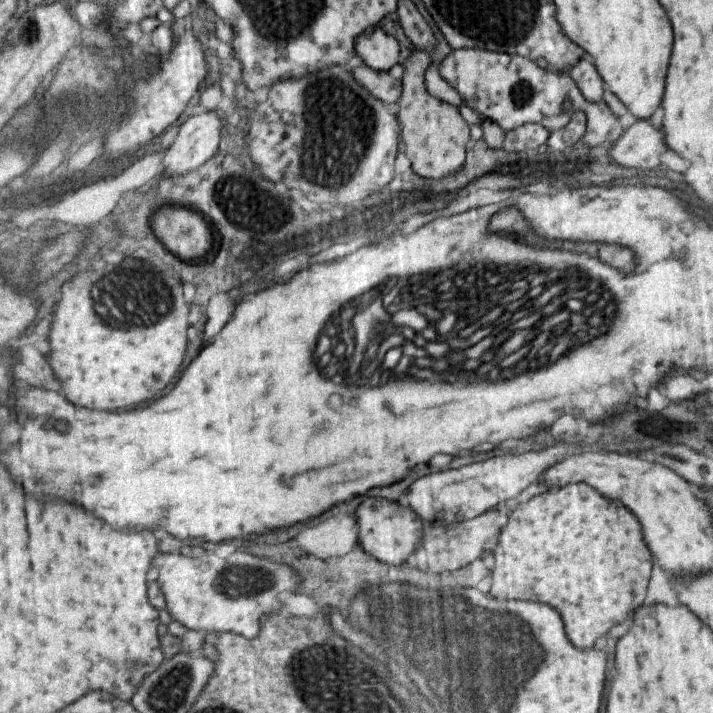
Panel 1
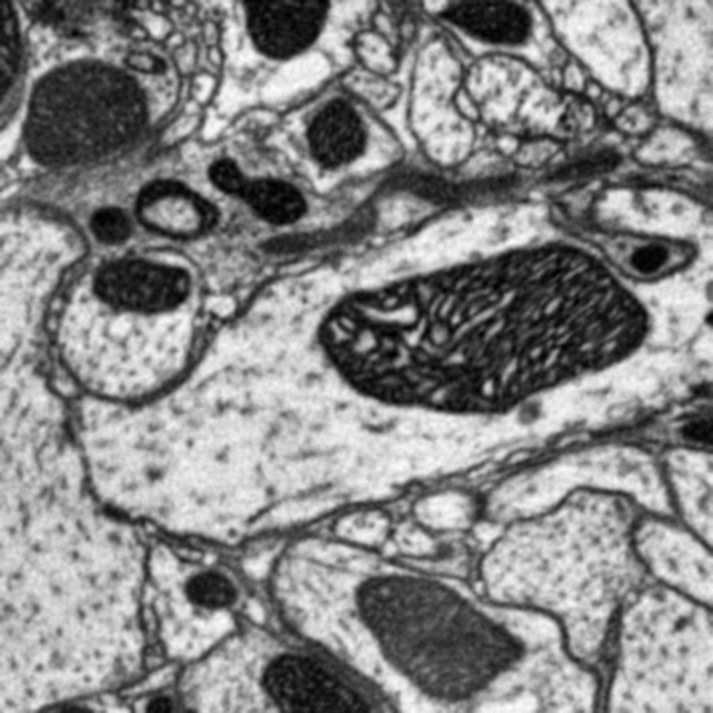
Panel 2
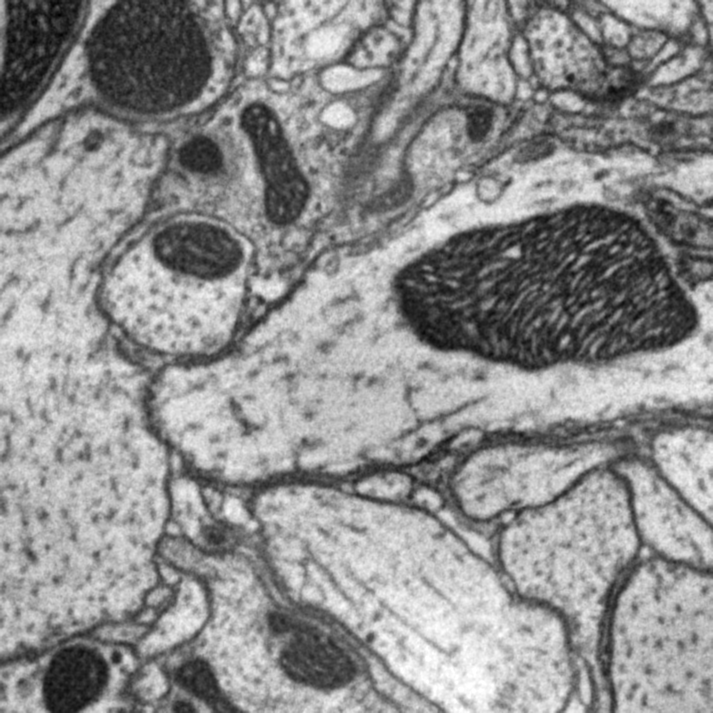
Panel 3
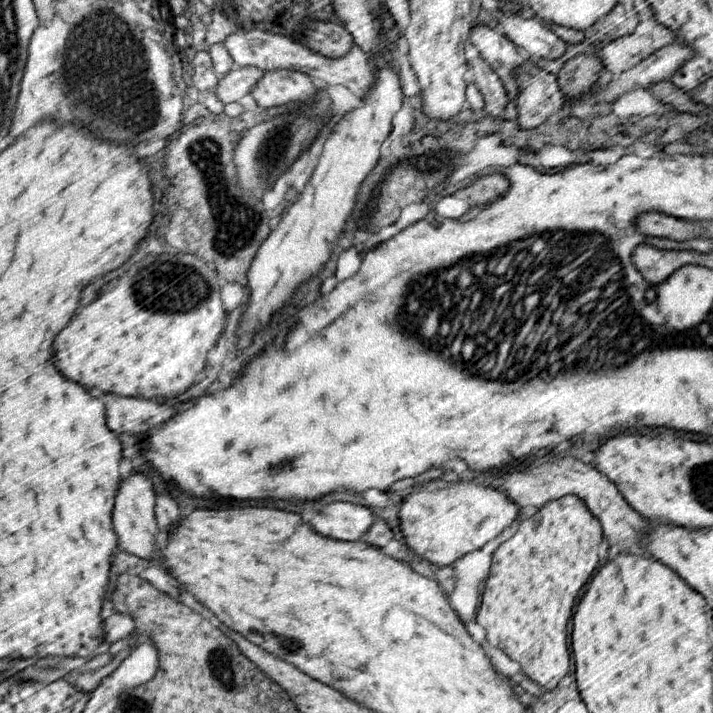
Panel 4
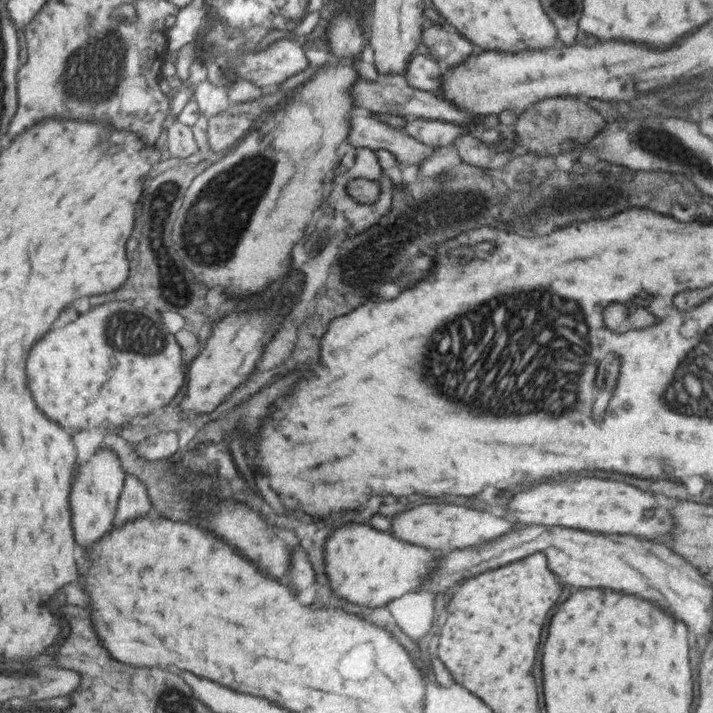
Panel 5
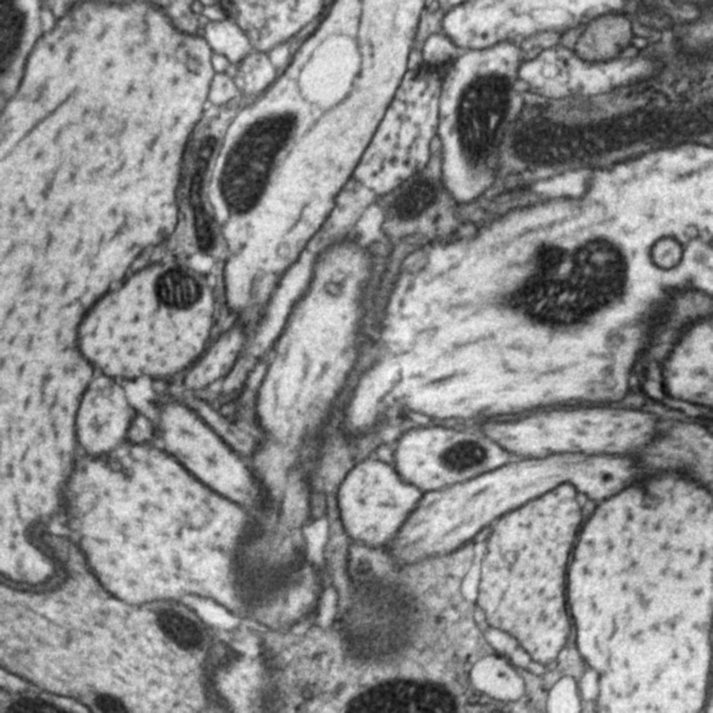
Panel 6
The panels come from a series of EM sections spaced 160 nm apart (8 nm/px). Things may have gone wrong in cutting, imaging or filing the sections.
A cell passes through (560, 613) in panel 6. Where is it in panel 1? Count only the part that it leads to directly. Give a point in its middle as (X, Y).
(582, 554)

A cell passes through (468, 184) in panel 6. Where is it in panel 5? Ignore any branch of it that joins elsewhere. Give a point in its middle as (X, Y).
(364, 132)

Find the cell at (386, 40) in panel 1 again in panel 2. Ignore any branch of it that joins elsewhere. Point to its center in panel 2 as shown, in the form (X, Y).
(374, 50)

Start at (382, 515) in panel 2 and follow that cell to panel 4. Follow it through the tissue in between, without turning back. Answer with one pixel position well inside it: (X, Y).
(338, 520)

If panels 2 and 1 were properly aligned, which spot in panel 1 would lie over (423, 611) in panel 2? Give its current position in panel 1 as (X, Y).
(429, 614)

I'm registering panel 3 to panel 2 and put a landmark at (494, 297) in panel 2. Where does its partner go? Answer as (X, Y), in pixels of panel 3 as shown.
(538, 254)

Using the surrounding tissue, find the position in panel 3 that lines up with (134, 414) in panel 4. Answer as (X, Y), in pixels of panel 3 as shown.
(175, 367)

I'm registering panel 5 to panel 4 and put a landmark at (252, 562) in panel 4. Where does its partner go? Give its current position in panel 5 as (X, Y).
(220, 609)

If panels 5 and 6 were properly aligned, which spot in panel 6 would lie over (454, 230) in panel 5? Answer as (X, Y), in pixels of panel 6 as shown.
(490, 161)

